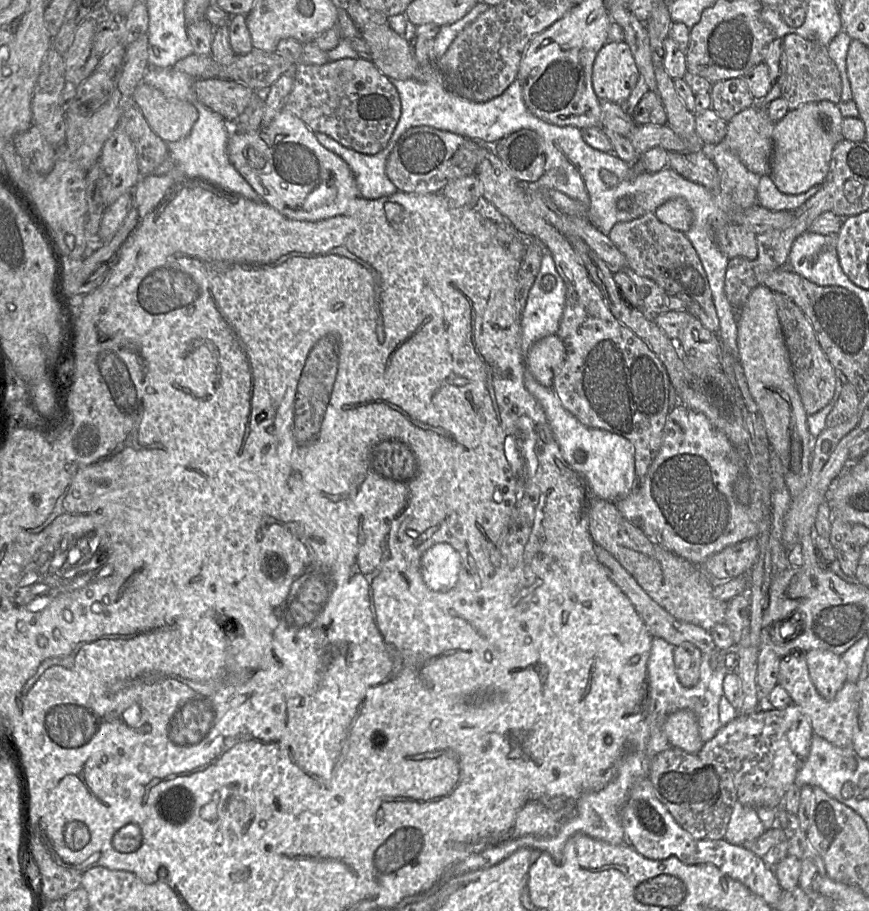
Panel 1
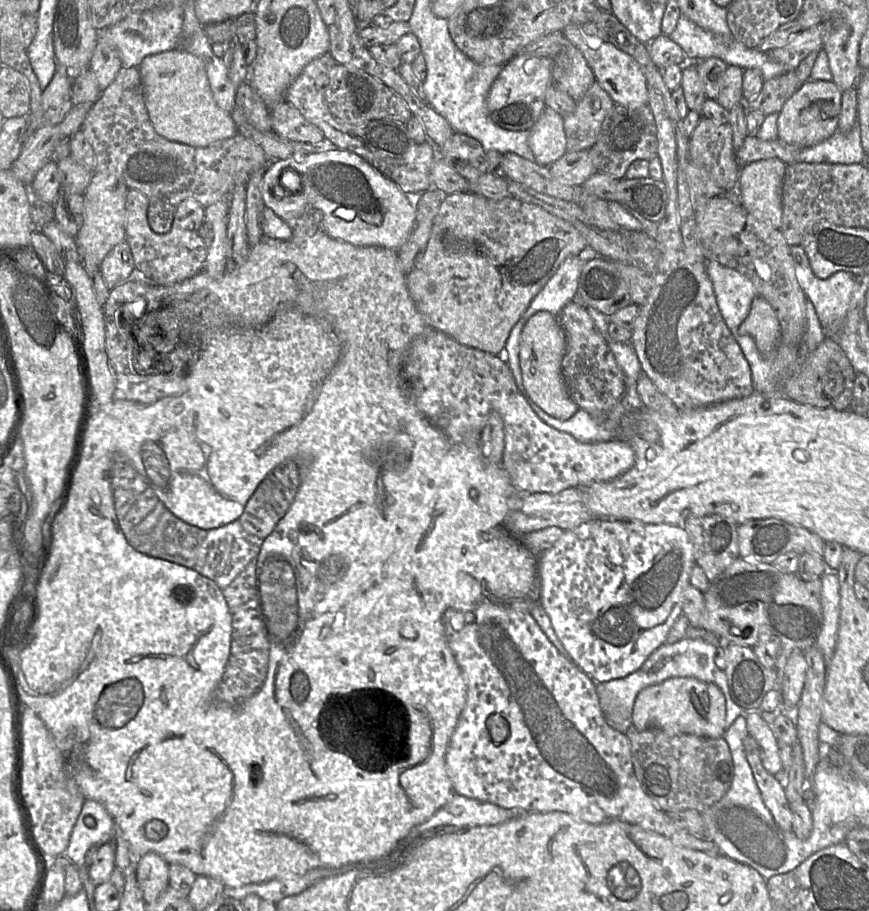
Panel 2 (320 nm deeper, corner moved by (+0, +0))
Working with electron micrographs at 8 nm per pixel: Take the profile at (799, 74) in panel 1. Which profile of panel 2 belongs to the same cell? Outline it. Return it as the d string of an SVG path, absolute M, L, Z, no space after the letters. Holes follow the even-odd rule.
M791 70L766 80L759 95L748 100L750 110L761 110L765 115L780 113L785 103L802 85L803 83Z

